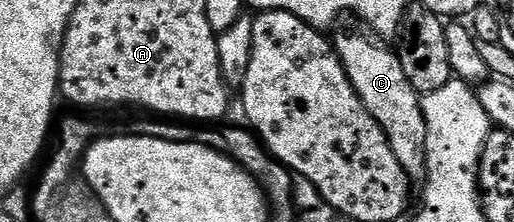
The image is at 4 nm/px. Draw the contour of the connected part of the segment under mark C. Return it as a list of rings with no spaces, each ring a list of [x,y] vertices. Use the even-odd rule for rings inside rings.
[[[356,20],[346,21],[349,22],[337,34],[332,34],[331,44],[337,50],[337,57],[345,68],[347,79],[367,111],[387,135],[387,143],[391,151],[395,151],[395,159],[399,159],[399,167],[403,167],[410,182],[424,182],[427,123],[423,119],[421,97],[407,80],[403,63],[399,63],[396,52],[390,46],[389,49],[385,46],[388,44],[366,32]]]

